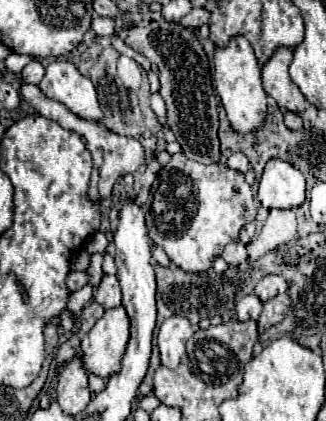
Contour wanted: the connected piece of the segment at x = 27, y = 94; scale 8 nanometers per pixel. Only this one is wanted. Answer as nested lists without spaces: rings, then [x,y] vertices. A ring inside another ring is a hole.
[[[16,75],[16,81],[20,85],[20,95],[22,99],[34,109],[38,111],[40,115],[46,115],[48,119],[56,119],[62,127],[70,129],[70,131],[76,131],[80,133],[86,149],[90,151],[92,159],[94,159],[94,169],[92,169],[92,179],[90,179],[90,197],[92,199],[104,199],[104,197],[110,197],[112,193],[112,185],[126,173],[136,173],[140,169],[140,165],[144,163],[144,147],[138,139],[134,137],[126,137],[126,135],[116,135],[112,131],[108,131],[104,125],[96,123],[96,121],[86,121],[86,119],[80,119],[76,117],[74,113],[70,113],[62,103],[58,101],[52,101],[48,99],[40,89],[38,85],[32,85],[32,83],[22,83],[20,75]]]

